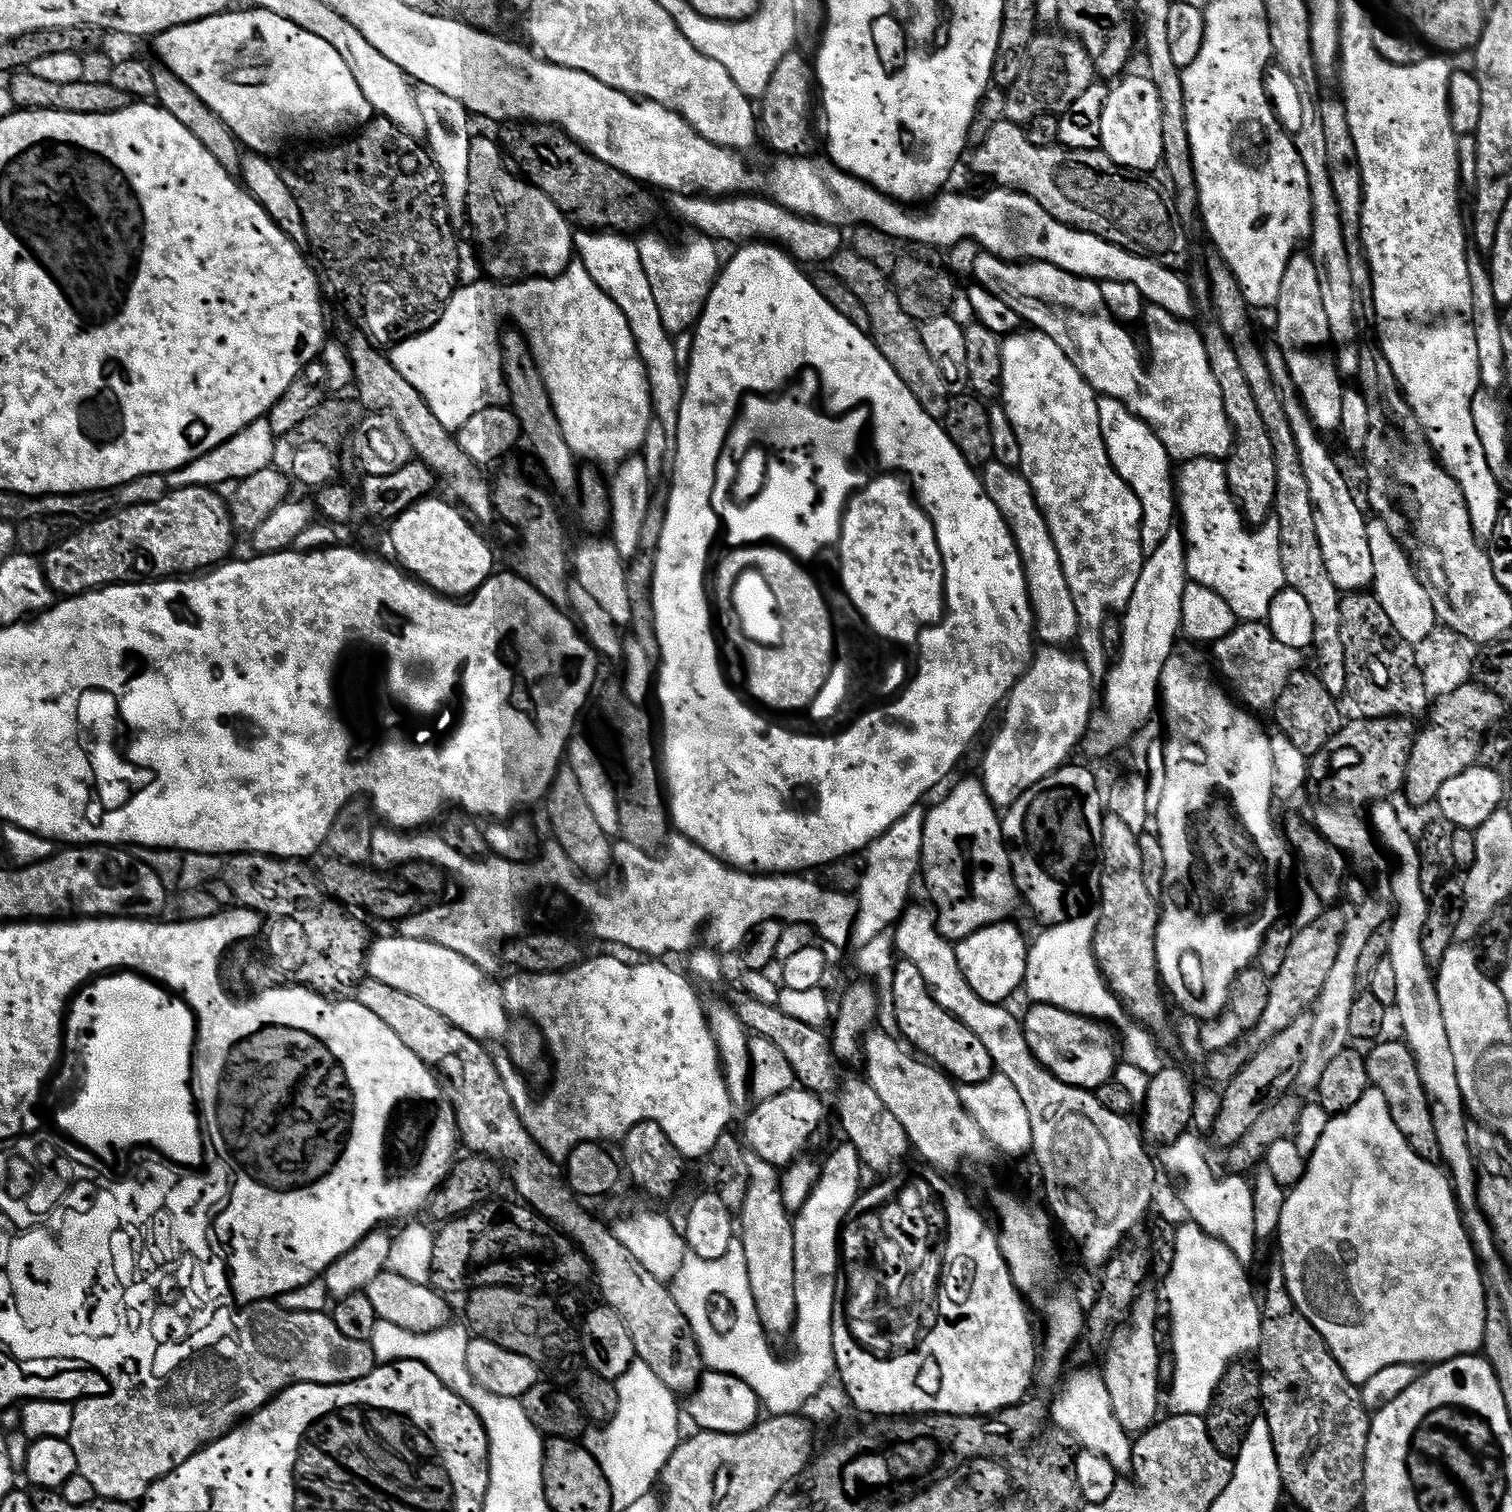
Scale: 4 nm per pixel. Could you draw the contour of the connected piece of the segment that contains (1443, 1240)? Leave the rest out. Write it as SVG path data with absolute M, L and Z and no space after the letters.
M1369 1086L1366 1094L1362 1094L1362 1099L1358 1101L1358 1106L1354 1106L1343 1116L1329 1119L1326 1134L1322 1134L1322 1142L1318 1142L1314 1154L1307 1157L1304 1177L1284 1196L1279 1236L1278 1259L1285 1272L1285 1285L1289 1288L1290 1298L1296 1303L1301 1314L1324 1336L1324 1341L1330 1346L1338 1366L1342 1366L1346 1378L1350 1378L1352 1384L1362 1386L1370 1382L1370 1378L1374 1378L1378 1370L1386 1370L1386 1366L1435 1366L1459 1356L1471 1356L1483 1349L1488 1309L1488 1296L1486 1291L1484 1292L1486 1276L1482 1271L1476 1247L1468 1236L1464 1218L1460 1215L1456 1191L1453 1190L1452 1181L1443 1167L1418 1158L1418 1154L1406 1142L1402 1130L1398 1130L1390 1114L1390 1106L1382 1090Z

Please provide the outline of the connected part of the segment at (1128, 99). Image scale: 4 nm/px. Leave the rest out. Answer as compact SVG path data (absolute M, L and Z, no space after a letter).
M1144 74L1125 75L1115 87L1109 91L1106 106L1102 110L1100 148L1118 166L1129 168L1131 172L1155 173L1155 168L1159 169L1164 162L1162 101L1158 99L1158 90Z

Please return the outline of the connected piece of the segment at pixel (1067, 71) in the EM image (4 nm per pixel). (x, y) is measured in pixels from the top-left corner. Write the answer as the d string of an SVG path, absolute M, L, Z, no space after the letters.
M1038 34L1034 42L1030 42L1026 66L1022 66L1018 82L1007 89L1004 119L1011 124L1026 126L1035 116L1059 116L1070 110L1074 101L1086 94L1096 79L1096 67L1092 65L1090 54L1086 54L1079 40L1064 34Z

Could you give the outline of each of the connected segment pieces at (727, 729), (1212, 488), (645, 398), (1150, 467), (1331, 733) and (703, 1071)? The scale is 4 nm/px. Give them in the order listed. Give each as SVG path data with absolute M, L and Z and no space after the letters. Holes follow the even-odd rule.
M753 242L737 247L732 261L723 265L716 277L712 293L708 295L706 306L696 321L692 340L692 357L686 360L686 379L684 397L682 398L682 414L678 418L678 454L676 468L670 475L668 488L668 509L666 522L662 526L662 538L656 551L656 569L652 583L652 605L654 606L654 622L656 623L655 647L660 648L658 656L658 692L660 688L660 712L664 715L664 744L662 740L662 772L666 777L666 803L670 809L670 824L679 835L692 840L699 848L704 848L725 864L753 874L804 874L809 870L832 864L835 860L851 857L851 852L863 853L869 844L879 838L898 818L905 816L911 808L921 803L920 799L931 788L936 788L956 768L956 763L964 756L964 751L976 740L976 735L984 728L988 715L1001 707L1002 701L1015 688L1021 676L1028 670L1034 656L1034 621L1032 607L1026 586L1026 574L1022 566L1022 558L1018 554L1018 546L994 502L984 489L983 479L977 469L962 458L958 446L948 436L943 423L935 420L910 394L906 382L898 378L894 366L886 362L886 358L876 348L869 333L858 330L854 322L846 322L830 302L816 288L816 281L807 276L805 269L793 260L783 248L771 242ZM862 441L871 442L880 456L888 460L888 476L908 476L908 480L916 480L916 488L920 488L920 496L924 496L924 504L932 508L932 516L936 516L936 528L940 528L940 544L944 544L944 556L948 556L948 588L952 595L952 620L944 628L936 628L936 632L928 632L924 636L926 654L924 656L924 672L920 672L920 680L916 680L916 688L896 704L896 708L888 708L888 712L880 712L880 716L868 716L865 724L860 724L857 732L850 733L844 740L795 740L786 738L781 732L769 733L764 724L755 721L754 717L739 708L738 702L721 686L718 674L713 668L713 647L711 636L705 626L704 598L700 593L700 573L708 540L712 540L716 516L728 524L728 532L732 532L732 540L740 544L740 540L760 540L760 536L776 536L776 540L784 540L788 548L796 548L800 556L812 556L820 544L828 544L828 540L836 540L836 524L840 524L840 508L844 508L844 496L856 488L856 484L864 484L868 480L868 472L856 472L856 464L852 464L852 452L862 447Z
M1190 460L1180 472L1180 512L1184 515L1182 531L1188 549L1188 579L1217 592L1234 610L1237 621L1267 621L1271 603L1286 588L1282 570L1280 527L1274 518L1253 530L1246 523L1239 504L1228 485L1228 470L1224 460Z
M579 260L572 261L560 276L529 277L505 288L506 306L517 323L517 329L529 340L555 413L558 414L562 432L572 452L578 458L588 459L589 463L610 468L617 468L633 455L637 455L644 447L646 430L654 417L645 366L622 310L594 282Z
M1101 397L1099 425L1102 426L1103 440L1106 442L1107 454L1119 476L1130 485L1135 494L1138 495L1139 501L1142 502L1143 508L1143 552L1145 559L1148 559L1156 553L1158 547L1170 530L1175 527L1176 520L1176 496L1174 494L1174 484L1170 480L1172 476L1173 461L1167 450L1159 440L1155 431L1144 420L1140 420L1134 415L1120 400Z
M1308 671L1296 672L1286 682L1276 703L1274 715L1276 724L1280 727L1277 729L1286 738L1290 738L1290 742L1294 742L1294 746L1298 746L1304 756L1311 758L1338 735L1346 723L1346 716L1340 713L1340 708L1336 705L1339 704L1337 697L1332 696L1326 686L1322 686L1319 675L1315 671Z
M596 956L593 960L592 957L585 959L583 964L577 964L575 968L567 968L564 972L551 972L550 974L520 972L519 974L512 974L516 976L510 977L508 981L503 981L504 1005L508 1008L509 1013L520 1018L527 1018L535 1027L540 1029L547 1051L550 1053L550 1060L556 1063L556 1081L553 1082L552 1089L541 1100L532 1100L532 1092L528 1089L527 1082L524 1081L527 1080L525 1073L512 1063L511 1056L507 1054L497 1055L495 1057L496 1069L506 1086L506 1094L510 1094L510 1102L514 1102L526 1130L532 1135L534 1142L538 1142L540 1149L557 1162L567 1161L580 1144L608 1142L604 1140L623 1141L627 1132L634 1130L634 1126L647 1120L658 1122L658 1126L662 1126L662 1130L666 1130L666 1138L670 1138L674 1142L674 1146L685 1158L707 1157L712 1147L718 1142L718 1138L729 1131L728 1123L732 1120L734 1105L726 1090L724 1072L720 1069L720 1055L708 1025L706 1008L703 1003L700 1005L700 1000L696 997L695 990L692 989L693 981L683 971L680 973L675 972L672 968L667 968L664 962L640 963L644 964L628 965L626 961L619 960L616 956Z

